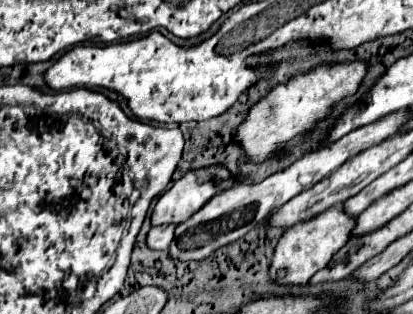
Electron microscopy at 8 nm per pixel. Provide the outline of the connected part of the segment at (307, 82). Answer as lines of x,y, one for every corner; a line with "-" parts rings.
351,62
351,64
335,64
335,66
319,66
309,74
299,74
289,80
289,84
277,84
259,104
255,104
247,120
237,130
237,140
247,150
247,156
253,162
261,162
271,156
275,148
283,148
285,142
295,138
301,132
313,128
317,120
329,114
331,106
345,98
353,96
365,76
367,64
365,62

